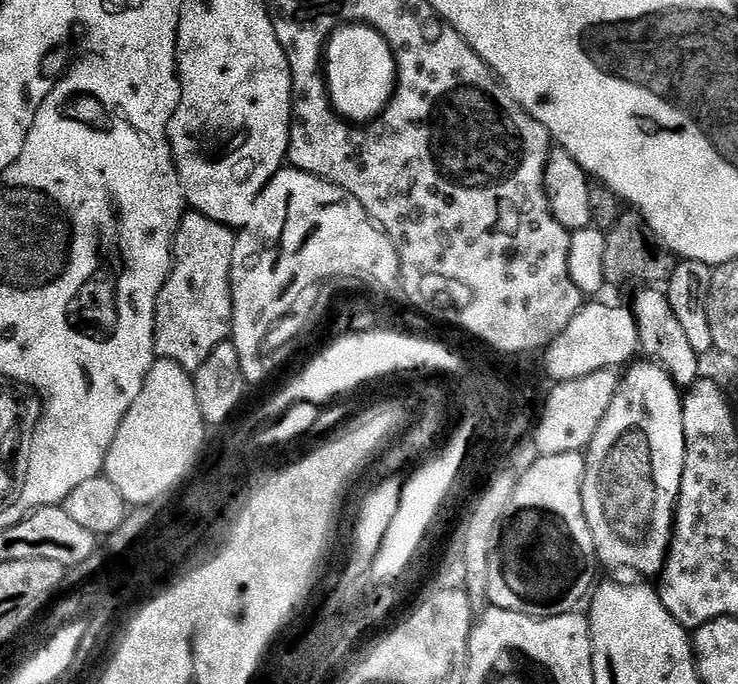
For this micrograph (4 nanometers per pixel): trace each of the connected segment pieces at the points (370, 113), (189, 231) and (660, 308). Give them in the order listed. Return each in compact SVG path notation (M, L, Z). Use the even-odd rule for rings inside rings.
M359 22L345 23L329 36L322 71L332 111L356 126L382 115L396 91L396 59L390 46L380 34Z
M191 210L185 211L184 217L180 219L180 225L176 227L176 238L172 246L172 269L167 282L162 286L160 297L156 299L156 354L159 359L169 360L182 366L189 374L195 374L198 366L202 366L202 362L206 362L206 358L210 358L210 354L214 354L214 346L218 346L232 335L232 259L234 258L235 241L236 232L227 224L207 220L199 212Z
M644 286L640 292L630 301L632 316L636 319L638 326L638 338L640 339L639 351L645 352L647 359L656 364L672 379L672 383L680 390L687 390L696 380L701 379L700 360L701 353L690 346L686 339L686 334L682 331L682 326L674 315L674 310L670 306L667 295L659 287Z

